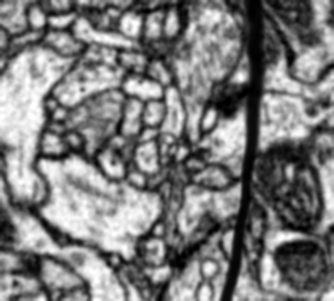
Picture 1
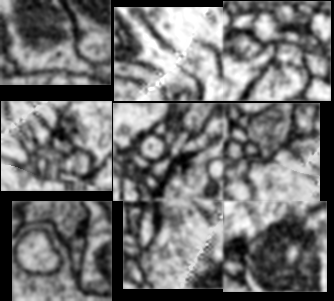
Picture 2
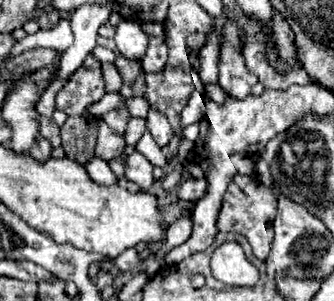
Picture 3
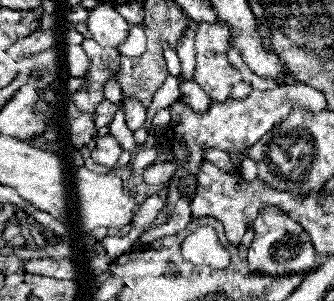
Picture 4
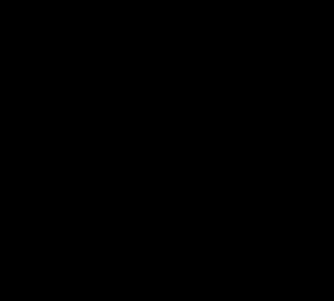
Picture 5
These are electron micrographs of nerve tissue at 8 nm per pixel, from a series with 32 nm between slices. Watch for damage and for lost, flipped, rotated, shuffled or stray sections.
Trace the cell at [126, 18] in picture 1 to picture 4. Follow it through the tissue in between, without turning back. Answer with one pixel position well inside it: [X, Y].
[110, 28]

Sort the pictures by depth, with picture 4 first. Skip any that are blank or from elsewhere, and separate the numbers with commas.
4, 3, 2, 1

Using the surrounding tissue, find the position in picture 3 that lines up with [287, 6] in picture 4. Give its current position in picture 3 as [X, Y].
[305, 5]

